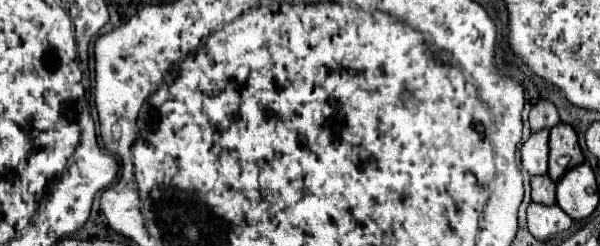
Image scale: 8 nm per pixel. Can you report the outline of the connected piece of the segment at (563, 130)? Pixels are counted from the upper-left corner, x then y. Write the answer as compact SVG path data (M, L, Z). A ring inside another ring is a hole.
M559 122L555 128L551 128L549 148L551 148L551 152L549 152L549 176L551 176L555 182L557 182L569 168L573 168L573 166L577 166L577 164L583 162L583 152L581 152L581 148L579 148L579 144L577 144L577 134L575 134L575 130L573 130L569 124L565 124L565 122ZM561 156L569 156L569 158L571 158L569 164L567 164L567 168L563 168L563 166L557 164L557 160L559 160Z

